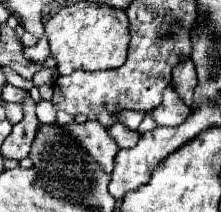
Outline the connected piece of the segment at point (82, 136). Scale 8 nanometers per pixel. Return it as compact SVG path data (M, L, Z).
M87 120L83 124L71 124L71 126L63 126L77 142L81 142L81 146L103 166L103 170L107 174L111 174L113 170L113 158L119 152L119 146L115 144L115 140L111 140L111 136L107 134L107 128L103 124L99 124L97 120Z

